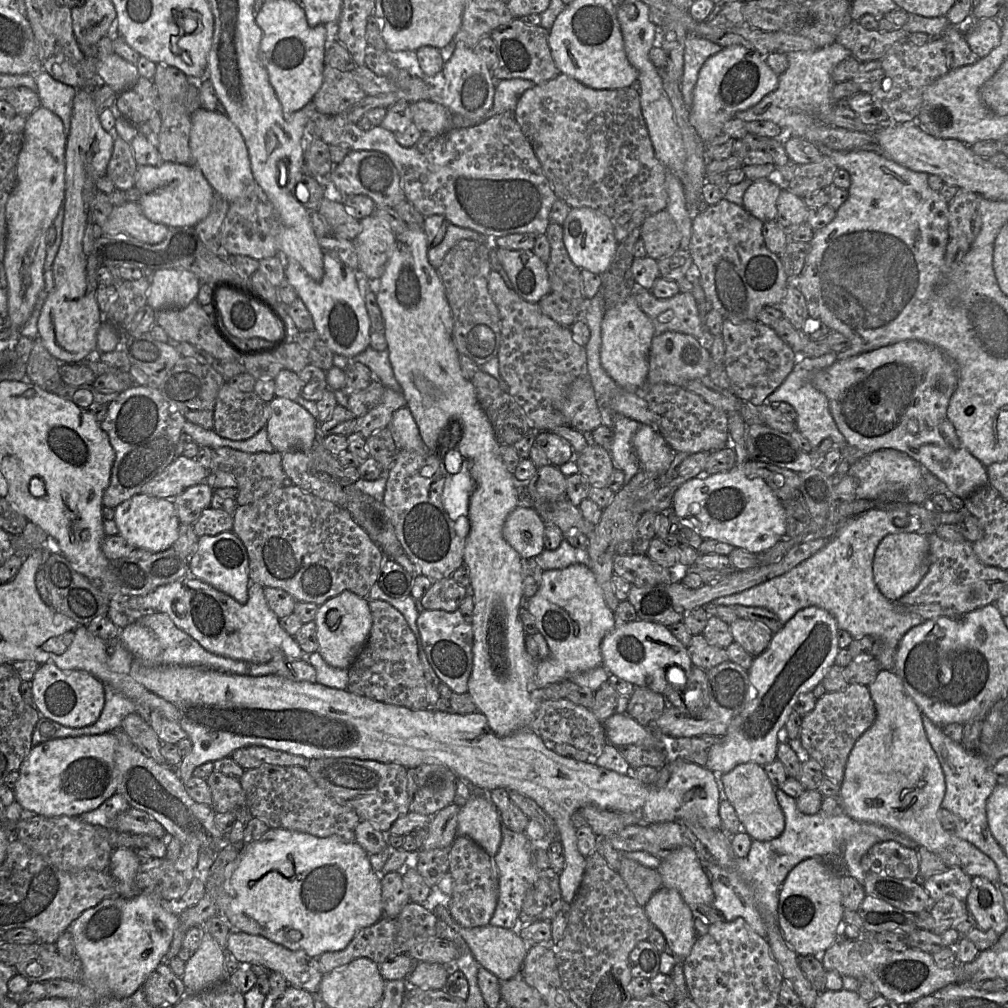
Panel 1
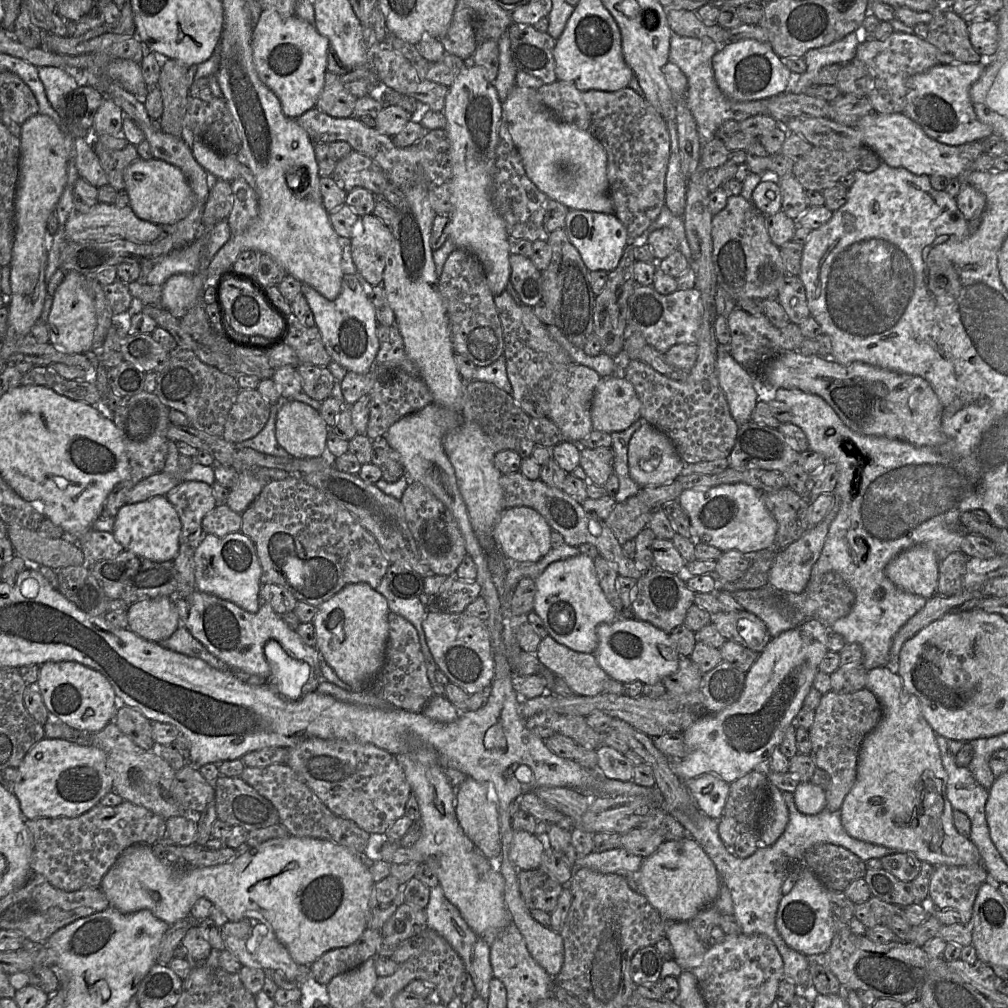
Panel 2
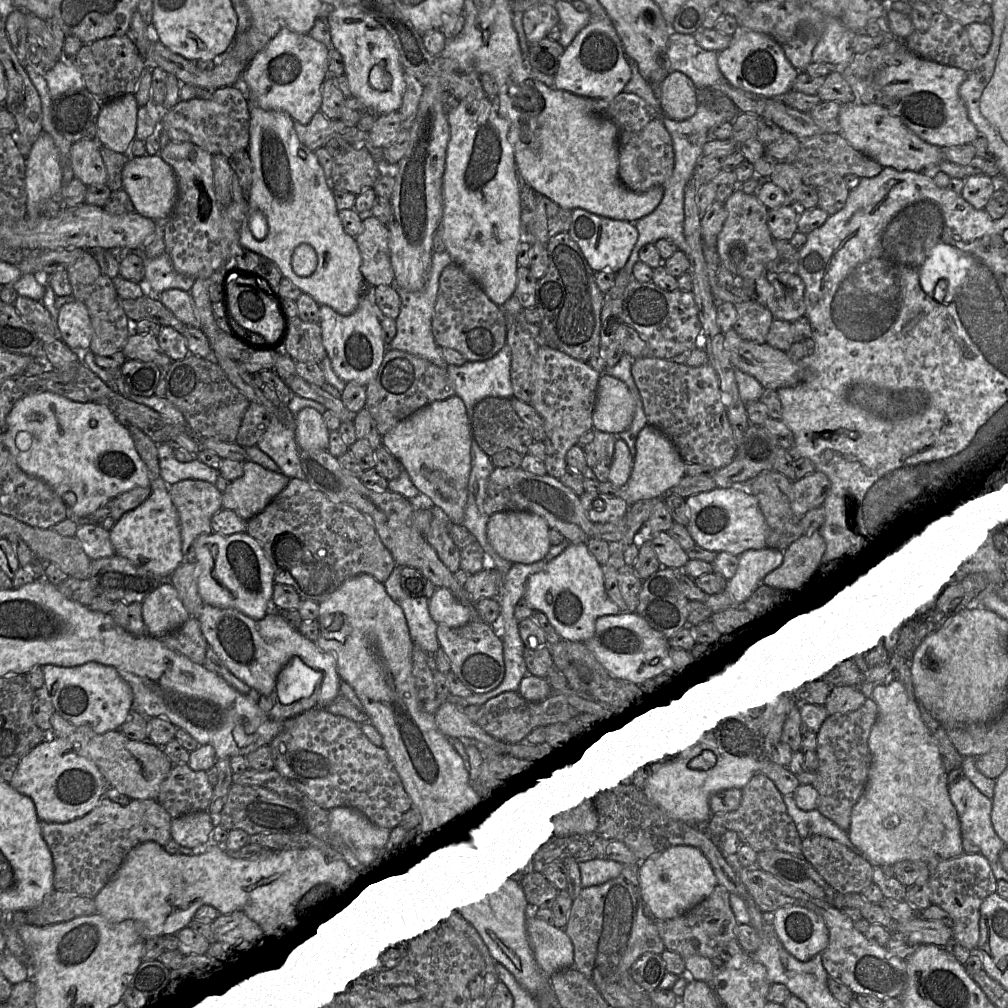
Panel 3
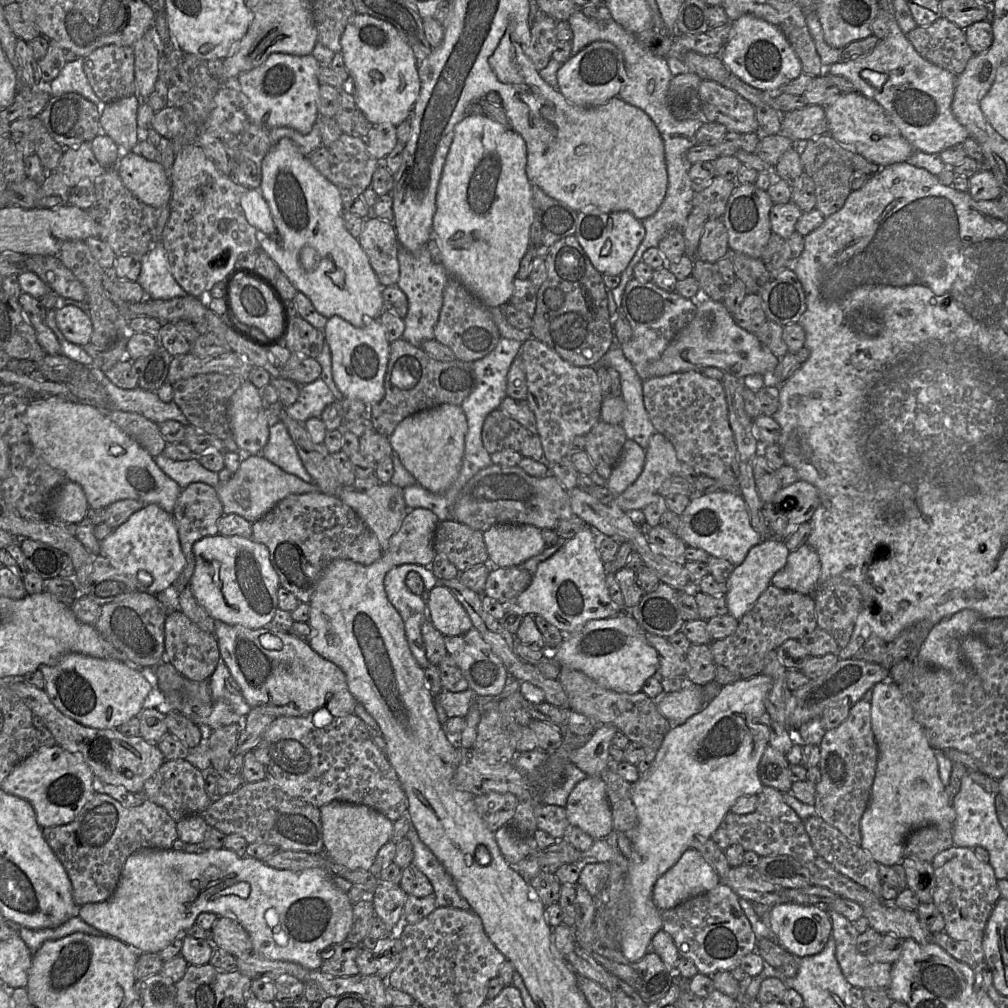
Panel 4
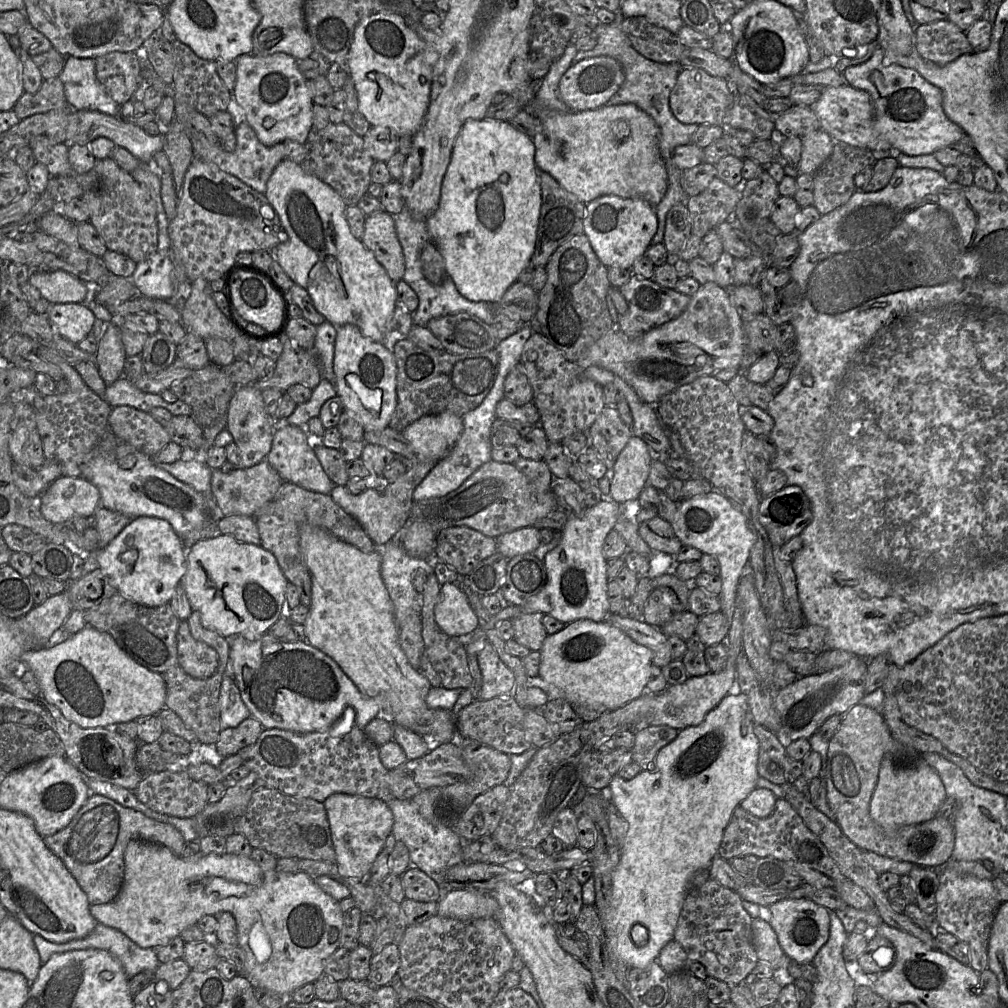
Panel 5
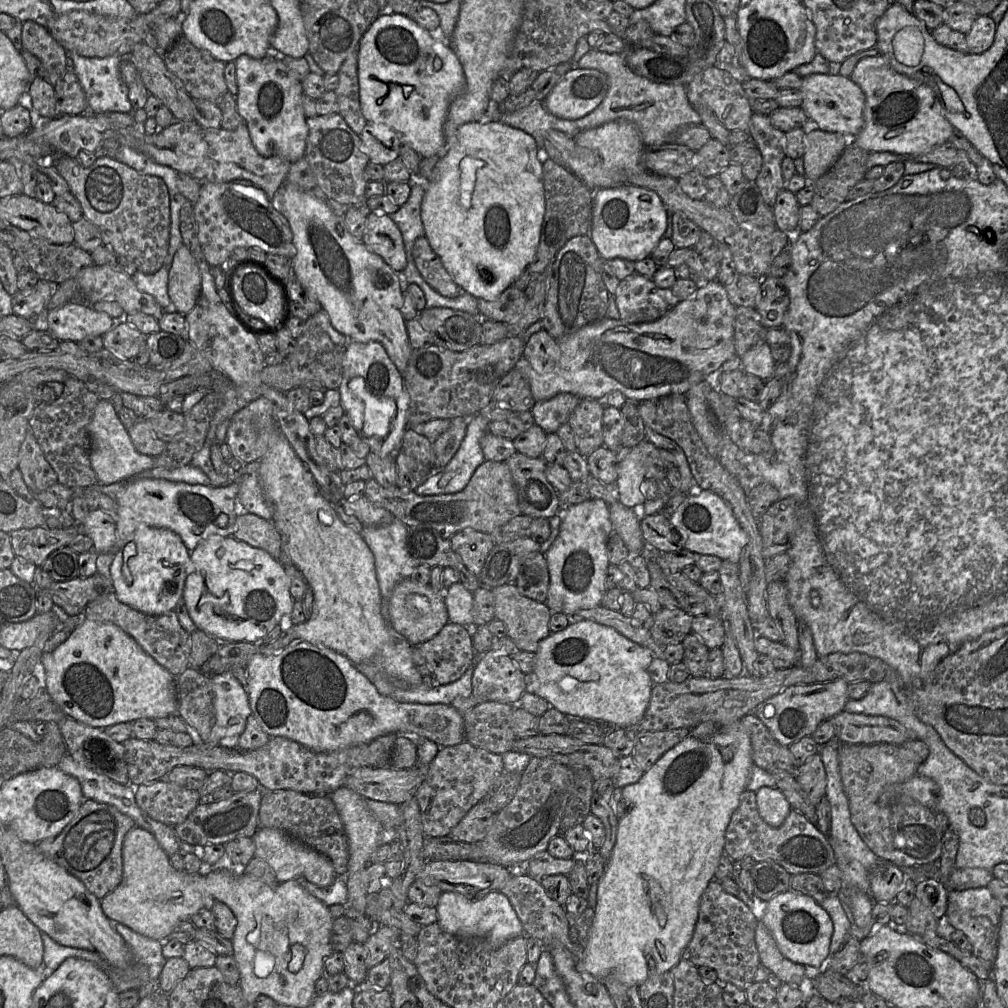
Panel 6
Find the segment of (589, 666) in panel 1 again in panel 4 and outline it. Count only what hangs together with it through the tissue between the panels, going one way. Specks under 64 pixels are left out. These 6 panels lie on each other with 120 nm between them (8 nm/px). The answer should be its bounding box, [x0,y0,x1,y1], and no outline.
[506,525,616,635]

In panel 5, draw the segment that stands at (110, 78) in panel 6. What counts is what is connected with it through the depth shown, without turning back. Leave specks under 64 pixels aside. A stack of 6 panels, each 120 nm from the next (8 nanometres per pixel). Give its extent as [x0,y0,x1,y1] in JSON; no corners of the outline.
[59,56,121,117]

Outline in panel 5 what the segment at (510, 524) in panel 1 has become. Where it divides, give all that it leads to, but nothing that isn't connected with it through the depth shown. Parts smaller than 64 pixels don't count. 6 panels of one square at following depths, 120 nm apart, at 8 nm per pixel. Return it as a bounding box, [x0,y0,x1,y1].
[496,527,541,559]

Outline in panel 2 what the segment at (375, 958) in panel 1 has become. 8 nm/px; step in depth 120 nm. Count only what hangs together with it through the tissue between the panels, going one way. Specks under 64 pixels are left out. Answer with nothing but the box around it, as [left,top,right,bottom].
[310,929,380,985]

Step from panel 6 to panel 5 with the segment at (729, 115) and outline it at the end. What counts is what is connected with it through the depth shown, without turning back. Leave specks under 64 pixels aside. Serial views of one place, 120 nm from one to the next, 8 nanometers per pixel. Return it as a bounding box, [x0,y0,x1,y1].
[669,67,735,126]

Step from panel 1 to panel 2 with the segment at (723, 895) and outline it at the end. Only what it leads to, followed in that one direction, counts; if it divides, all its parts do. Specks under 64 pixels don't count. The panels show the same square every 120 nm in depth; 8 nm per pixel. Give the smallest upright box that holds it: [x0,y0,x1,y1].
[666,792,898,1003]

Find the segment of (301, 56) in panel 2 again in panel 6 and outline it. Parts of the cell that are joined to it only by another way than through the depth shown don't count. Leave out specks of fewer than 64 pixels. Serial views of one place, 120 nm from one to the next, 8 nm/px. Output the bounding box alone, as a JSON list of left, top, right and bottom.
[235,50,308,163]

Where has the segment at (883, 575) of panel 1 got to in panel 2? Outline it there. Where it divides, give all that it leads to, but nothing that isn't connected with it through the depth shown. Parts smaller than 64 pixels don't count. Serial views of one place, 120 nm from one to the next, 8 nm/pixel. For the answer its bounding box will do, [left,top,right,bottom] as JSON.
[885,545,938,599]

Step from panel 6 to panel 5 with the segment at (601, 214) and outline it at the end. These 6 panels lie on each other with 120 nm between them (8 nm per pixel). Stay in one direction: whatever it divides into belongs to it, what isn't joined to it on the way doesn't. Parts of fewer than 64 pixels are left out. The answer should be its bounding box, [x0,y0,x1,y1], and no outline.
[583,195,658,269]

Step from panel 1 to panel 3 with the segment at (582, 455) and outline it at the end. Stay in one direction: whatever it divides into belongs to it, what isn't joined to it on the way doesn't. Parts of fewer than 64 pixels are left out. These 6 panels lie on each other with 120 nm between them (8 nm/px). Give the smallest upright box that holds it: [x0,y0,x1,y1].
[584,431,617,483]

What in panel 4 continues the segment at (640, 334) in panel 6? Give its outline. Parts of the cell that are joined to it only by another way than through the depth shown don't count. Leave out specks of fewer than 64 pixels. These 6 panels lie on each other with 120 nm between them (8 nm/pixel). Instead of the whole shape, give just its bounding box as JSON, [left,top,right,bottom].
[639,289,780,380]

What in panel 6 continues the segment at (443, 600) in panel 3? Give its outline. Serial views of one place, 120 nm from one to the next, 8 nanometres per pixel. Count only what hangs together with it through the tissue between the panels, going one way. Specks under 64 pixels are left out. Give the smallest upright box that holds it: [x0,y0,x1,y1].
[444,582,474,626]

